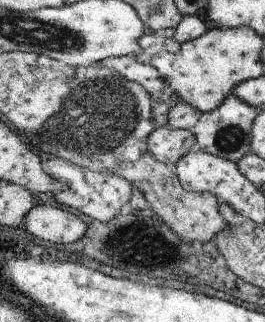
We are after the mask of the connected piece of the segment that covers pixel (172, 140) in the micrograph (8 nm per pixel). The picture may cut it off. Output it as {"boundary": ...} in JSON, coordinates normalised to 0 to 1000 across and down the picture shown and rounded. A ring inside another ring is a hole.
{"boundary":[[[630,382],[623,391],[589,394],[558,422],[555,460],[596,500],[657,512],[740,444],[743,432],[721,407],[657,401]]]}

